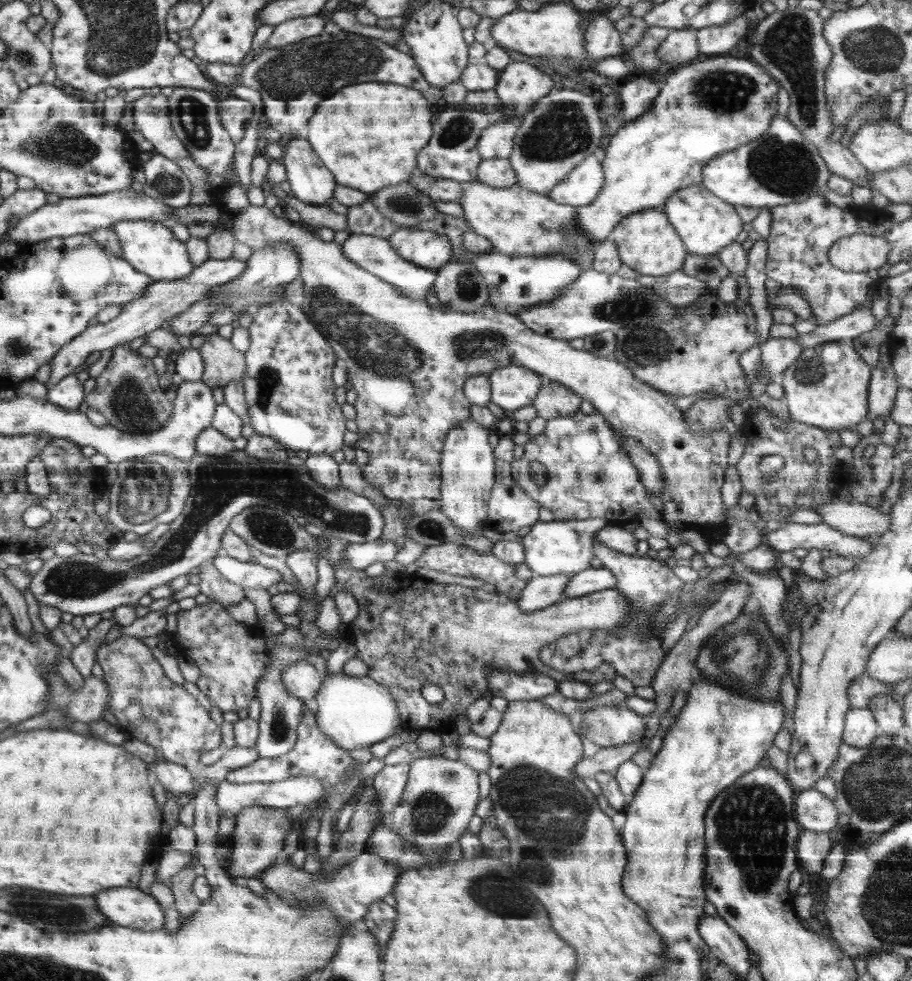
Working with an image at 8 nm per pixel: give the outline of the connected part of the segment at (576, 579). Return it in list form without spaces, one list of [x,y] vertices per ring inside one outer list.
[[[588,567],[576,573],[564,586],[560,600],[592,594],[601,590],[616,588],[616,577],[604,567]]]

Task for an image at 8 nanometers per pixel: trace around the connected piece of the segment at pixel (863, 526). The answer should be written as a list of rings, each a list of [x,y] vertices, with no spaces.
[[[838,496],[820,503],[815,512],[822,518],[822,523],[850,536],[863,537],[874,532],[882,534],[892,525],[890,513],[880,512],[876,504],[862,504],[854,500],[845,502]]]

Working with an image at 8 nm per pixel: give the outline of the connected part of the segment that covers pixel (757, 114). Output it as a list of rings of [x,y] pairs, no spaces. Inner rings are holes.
[[[705,56],[680,65],[668,76],[652,108],[614,134],[607,147],[600,151],[604,183],[590,204],[576,207],[576,228],[586,238],[601,243],[609,238],[620,220],[648,209],[659,209],[676,191],[700,185],[701,167],[714,157],[752,142],[768,131],[777,116],[779,82],[768,75],[754,59],[730,56]]]

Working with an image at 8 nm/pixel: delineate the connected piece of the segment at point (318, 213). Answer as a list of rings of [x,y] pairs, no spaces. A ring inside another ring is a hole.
[[[272,185],[272,190],[274,190],[274,194],[276,194],[277,198],[282,198],[284,200],[284,204],[288,204],[290,208],[294,208],[300,214],[300,220],[302,222],[306,222],[306,224],[311,224],[312,226],[316,226],[319,230],[322,227],[331,228],[333,231],[338,230],[347,230],[349,234],[350,230],[348,230],[348,222],[346,222],[346,217],[343,214],[336,213],[330,209],[329,205],[309,205],[303,203],[298,200],[294,195],[288,195],[286,192],[282,191],[282,187],[280,185]]]

